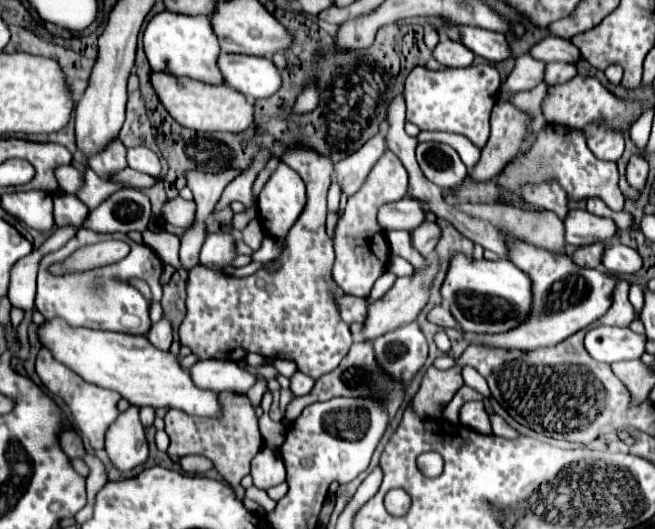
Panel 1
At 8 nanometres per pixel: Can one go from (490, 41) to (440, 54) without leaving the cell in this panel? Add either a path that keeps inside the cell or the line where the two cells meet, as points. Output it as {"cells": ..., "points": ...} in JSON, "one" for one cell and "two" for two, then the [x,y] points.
{"cells":"two","points":[[441,34],[445,34],[448,38],[451,38],[456,42],[461,42],[464,46],[467,46],[470,50],[472,50],[472,52],[476,56]]}

